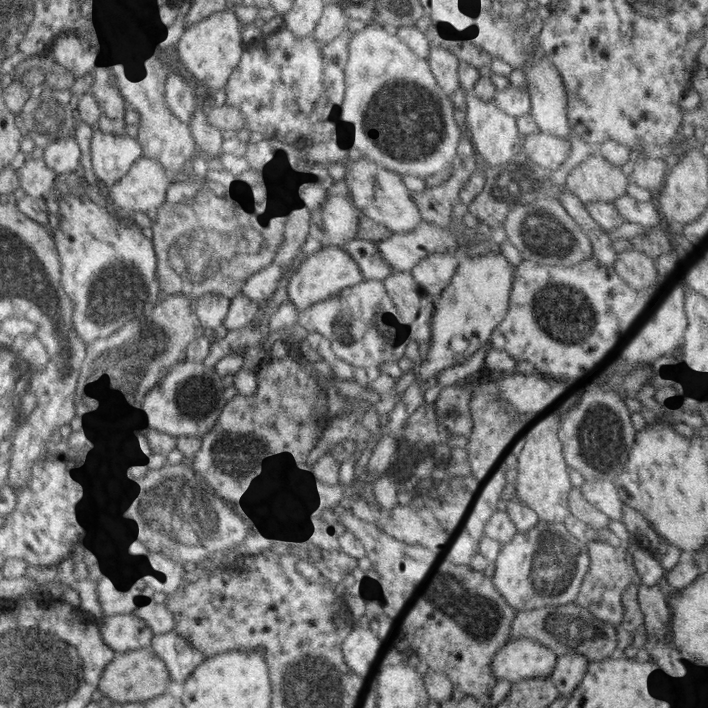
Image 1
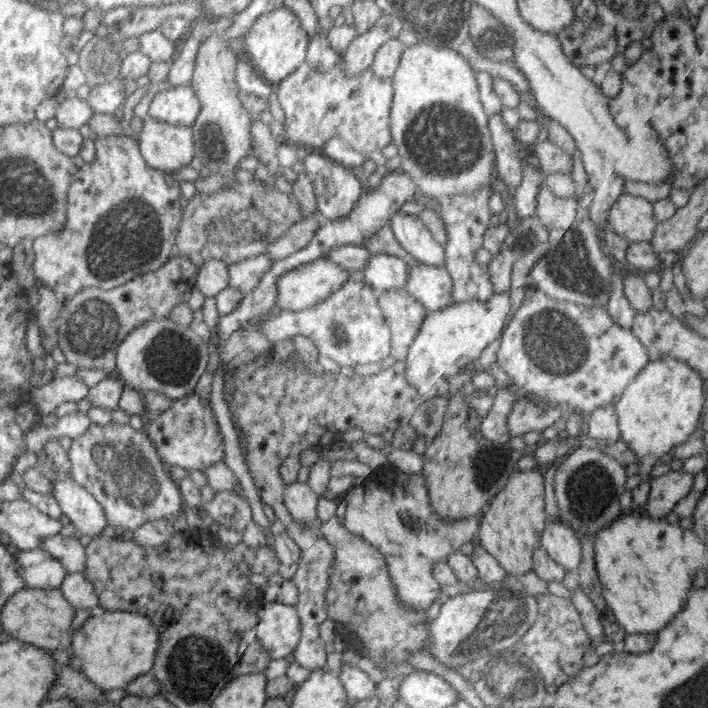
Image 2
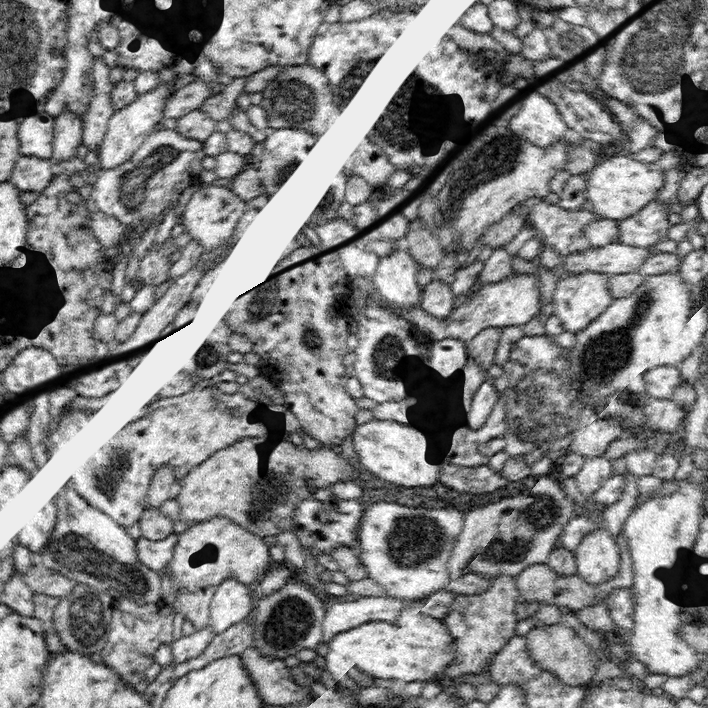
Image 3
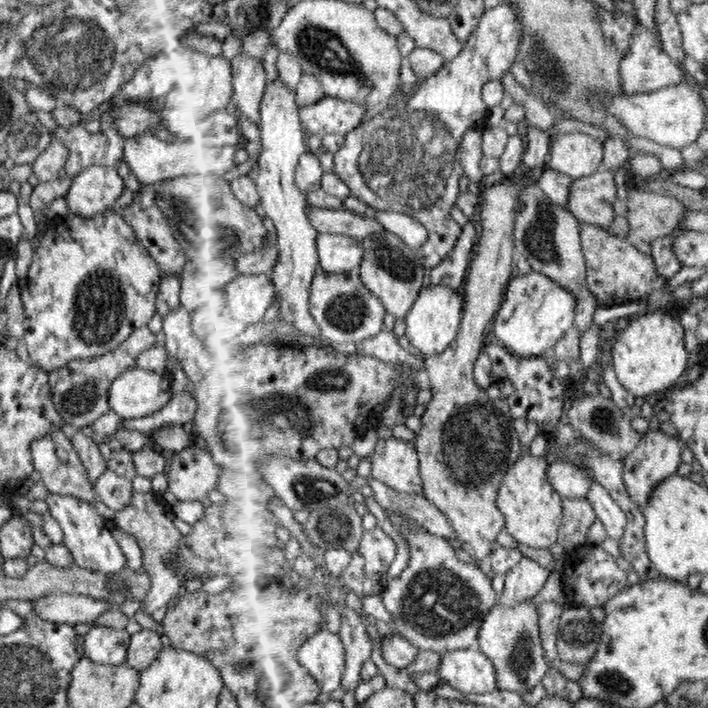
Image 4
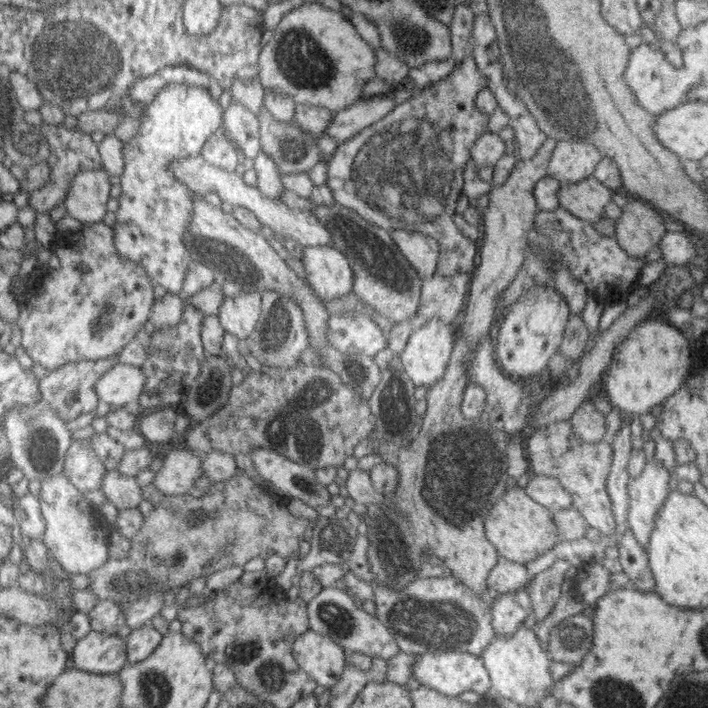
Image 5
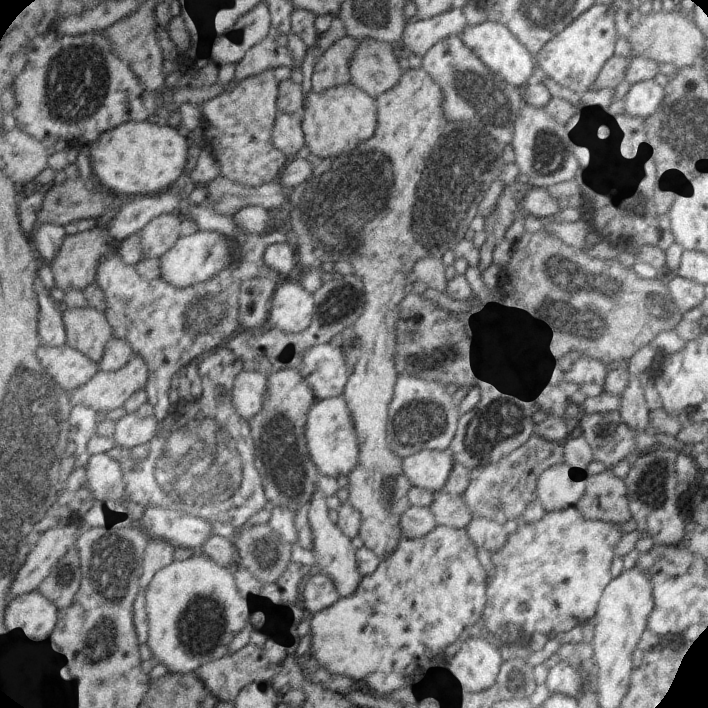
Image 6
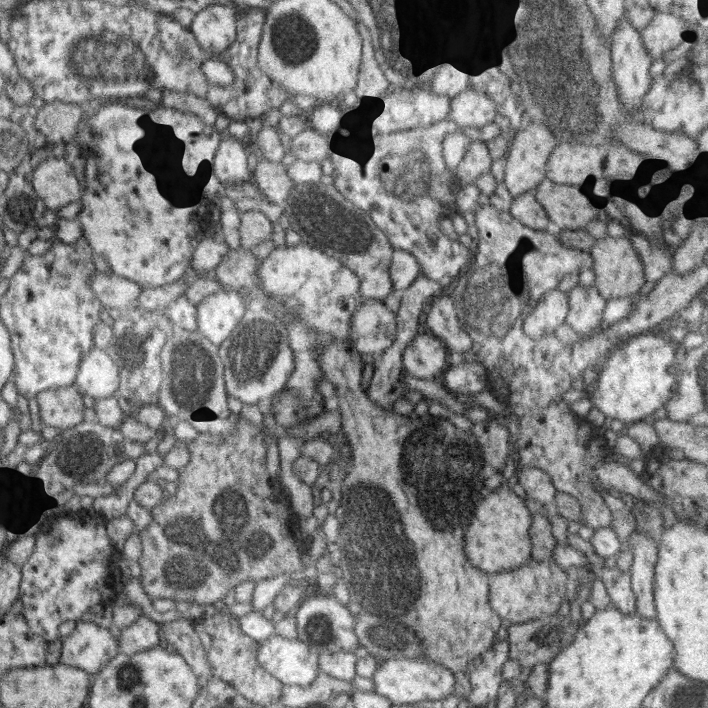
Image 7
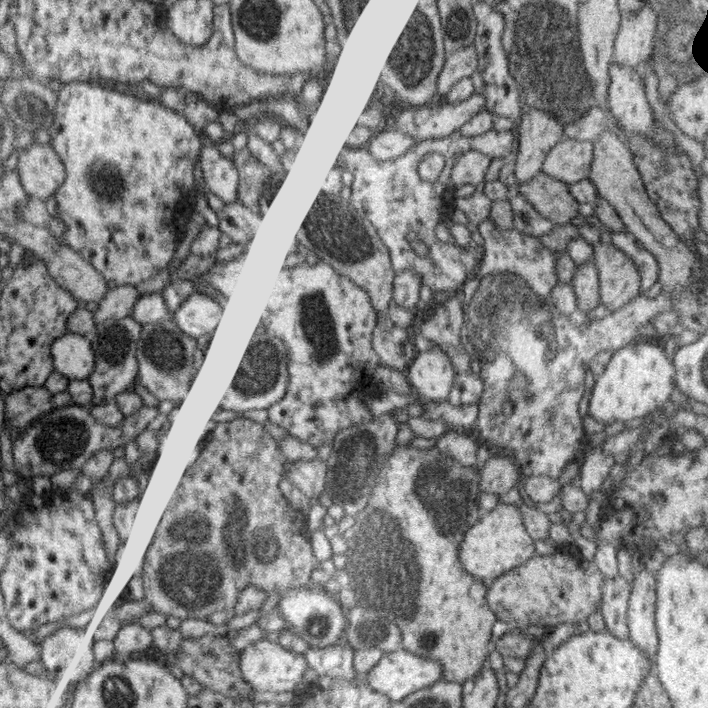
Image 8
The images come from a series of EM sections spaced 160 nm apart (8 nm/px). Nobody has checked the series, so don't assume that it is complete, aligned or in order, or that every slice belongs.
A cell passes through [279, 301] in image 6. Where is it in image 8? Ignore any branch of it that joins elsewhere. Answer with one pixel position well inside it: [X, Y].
[431, 377]

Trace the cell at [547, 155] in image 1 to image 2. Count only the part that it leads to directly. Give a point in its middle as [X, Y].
[552, 212]

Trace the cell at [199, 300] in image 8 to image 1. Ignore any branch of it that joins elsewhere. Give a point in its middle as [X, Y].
[325, 273]

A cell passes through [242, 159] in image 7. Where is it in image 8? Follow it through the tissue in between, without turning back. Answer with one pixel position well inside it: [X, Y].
[220, 175]

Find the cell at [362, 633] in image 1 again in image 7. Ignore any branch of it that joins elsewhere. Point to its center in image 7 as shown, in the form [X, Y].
[292, 663]

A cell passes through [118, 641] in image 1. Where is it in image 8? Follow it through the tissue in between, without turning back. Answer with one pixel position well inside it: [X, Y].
[66, 655]

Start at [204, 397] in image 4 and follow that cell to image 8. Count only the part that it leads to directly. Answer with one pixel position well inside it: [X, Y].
[68, 269]

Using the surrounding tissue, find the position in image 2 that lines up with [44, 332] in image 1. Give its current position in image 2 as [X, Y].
[50, 261]

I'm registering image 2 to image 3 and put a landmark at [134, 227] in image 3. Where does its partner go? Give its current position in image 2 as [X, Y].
[155, 509]

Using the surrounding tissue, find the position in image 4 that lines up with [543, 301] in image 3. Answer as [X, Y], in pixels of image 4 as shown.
[310, 149]

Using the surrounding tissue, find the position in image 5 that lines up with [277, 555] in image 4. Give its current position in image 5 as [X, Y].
[286, 556]

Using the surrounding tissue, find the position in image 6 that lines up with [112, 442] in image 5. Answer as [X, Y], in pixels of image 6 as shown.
[594, 432]

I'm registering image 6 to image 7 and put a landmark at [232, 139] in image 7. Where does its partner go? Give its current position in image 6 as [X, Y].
[315, 598]

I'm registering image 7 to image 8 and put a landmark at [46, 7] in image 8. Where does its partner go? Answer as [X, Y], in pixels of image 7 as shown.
[57, 31]

